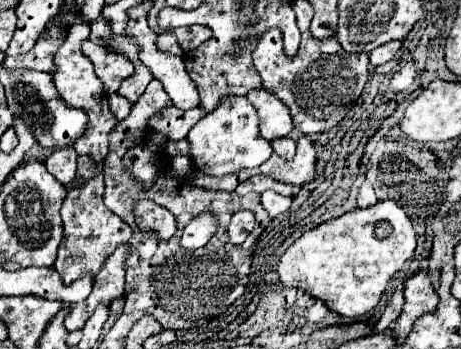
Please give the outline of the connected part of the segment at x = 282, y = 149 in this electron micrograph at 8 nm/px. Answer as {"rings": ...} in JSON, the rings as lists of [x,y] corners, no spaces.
{"rings":[[[285,136],[285,138],[277,138],[277,140],[273,140],[271,146],[273,146],[275,154],[279,154],[279,156],[285,158],[285,160],[291,160],[291,158],[295,156],[295,146],[297,146],[297,144],[295,144],[293,138]]]}

